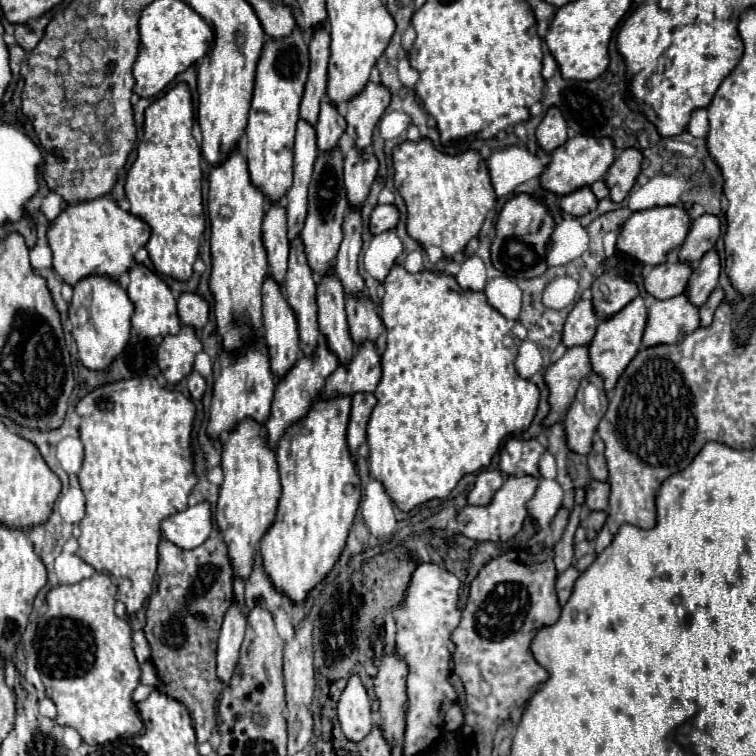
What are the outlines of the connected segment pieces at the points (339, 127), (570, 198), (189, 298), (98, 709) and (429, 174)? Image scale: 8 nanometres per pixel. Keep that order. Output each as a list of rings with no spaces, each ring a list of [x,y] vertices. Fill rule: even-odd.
[[[324,97],[324,101],[320,103],[320,115],[314,129],[320,151],[328,151],[334,145],[338,145],[338,139],[346,129],[346,119],[340,115],[338,107],[328,97]]]
[[[580,187],[560,199],[560,207],[564,209],[564,213],[574,215],[574,217],[580,217],[580,215],[594,211],[596,205],[598,205],[598,199],[590,187]]]
[[[182,293],[178,299],[178,315],[184,325],[192,327],[204,327],[208,321],[210,305],[208,301],[198,293]]]
[[[94,573],[74,585],[58,585],[46,595],[48,611],[36,631],[38,669],[46,695],[58,709],[56,723],[74,727],[88,745],[143,729],[132,701],[132,691],[140,683],[140,667],[132,651],[130,625],[114,613],[114,597],[116,585],[106,573]]]
[[[430,139],[402,141],[394,149],[394,185],[408,209],[408,235],[420,245],[438,245],[450,259],[480,233],[486,213],[496,203],[496,193],[486,161],[474,149],[458,155],[438,151]]]

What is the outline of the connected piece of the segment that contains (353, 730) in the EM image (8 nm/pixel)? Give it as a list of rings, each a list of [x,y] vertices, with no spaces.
[[[350,675],[346,687],[340,695],[338,721],[342,725],[344,735],[354,743],[364,739],[372,729],[368,695],[366,695],[366,689],[358,675]]]

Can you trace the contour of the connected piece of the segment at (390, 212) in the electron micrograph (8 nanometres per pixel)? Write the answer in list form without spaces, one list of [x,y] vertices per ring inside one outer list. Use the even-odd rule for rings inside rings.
[[[376,205],[374,211],[370,213],[370,231],[372,231],[372,235],[394,229],[396,223],[398,223],[396,205]]]

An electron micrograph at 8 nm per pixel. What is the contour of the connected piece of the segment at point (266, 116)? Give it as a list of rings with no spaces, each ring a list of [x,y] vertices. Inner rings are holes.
[[[294,27],[294,31],[286,37],[268,39],[264,43],[256,67],[254,97],[246,125],[246,159],[252,183],[258,185],[264,191],[264,195],[268,195],[270,203],[280,201],[280,197],[292,185],[294,133],[306,77],[308,77],[308,43],[304,41],[302,31],[298,27]]]

